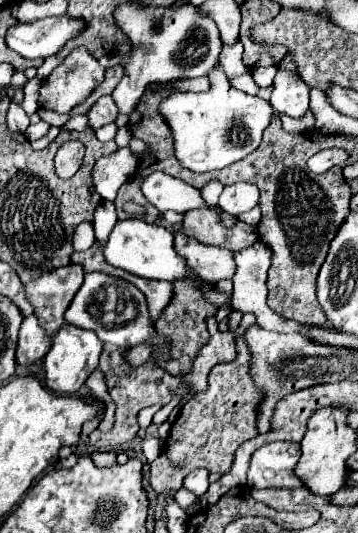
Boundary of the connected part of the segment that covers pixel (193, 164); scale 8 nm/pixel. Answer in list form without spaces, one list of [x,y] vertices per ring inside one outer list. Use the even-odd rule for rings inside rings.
[[[217,66],[217,70],[213,70],[209,78],[209,92],[173,92],[159,104],[159,112],[163,114],[173,134],[175,156],[191,172],[221,170],[245,158],[261,144],[261,134],[273,118],[271,104],[259,96],[249,96],[229,86],[229,80],[221,66]],[[237,124],[245,124],[247,128],[249,138],[245,144],[231,144],[231,126]]]

